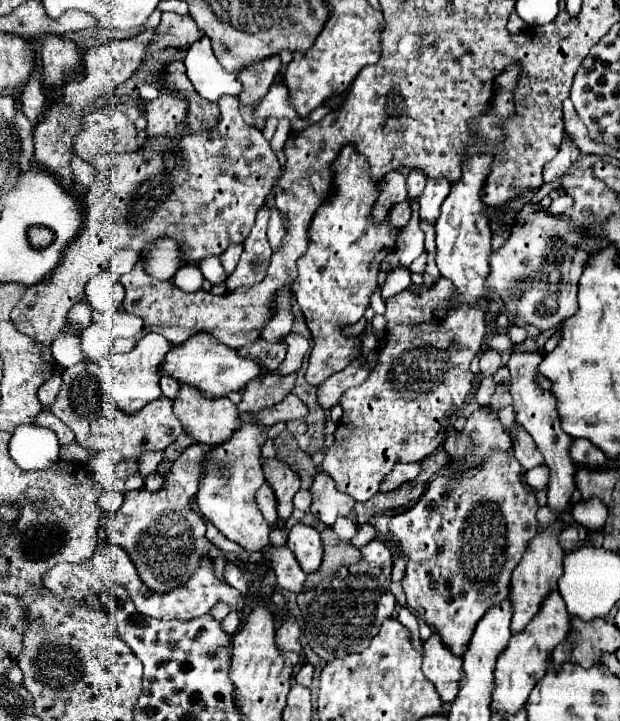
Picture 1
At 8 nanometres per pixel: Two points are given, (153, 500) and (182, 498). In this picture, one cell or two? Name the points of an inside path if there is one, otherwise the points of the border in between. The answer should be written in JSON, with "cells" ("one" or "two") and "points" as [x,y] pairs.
{"cells":"one","points":[[158,502],[177,504]]}

